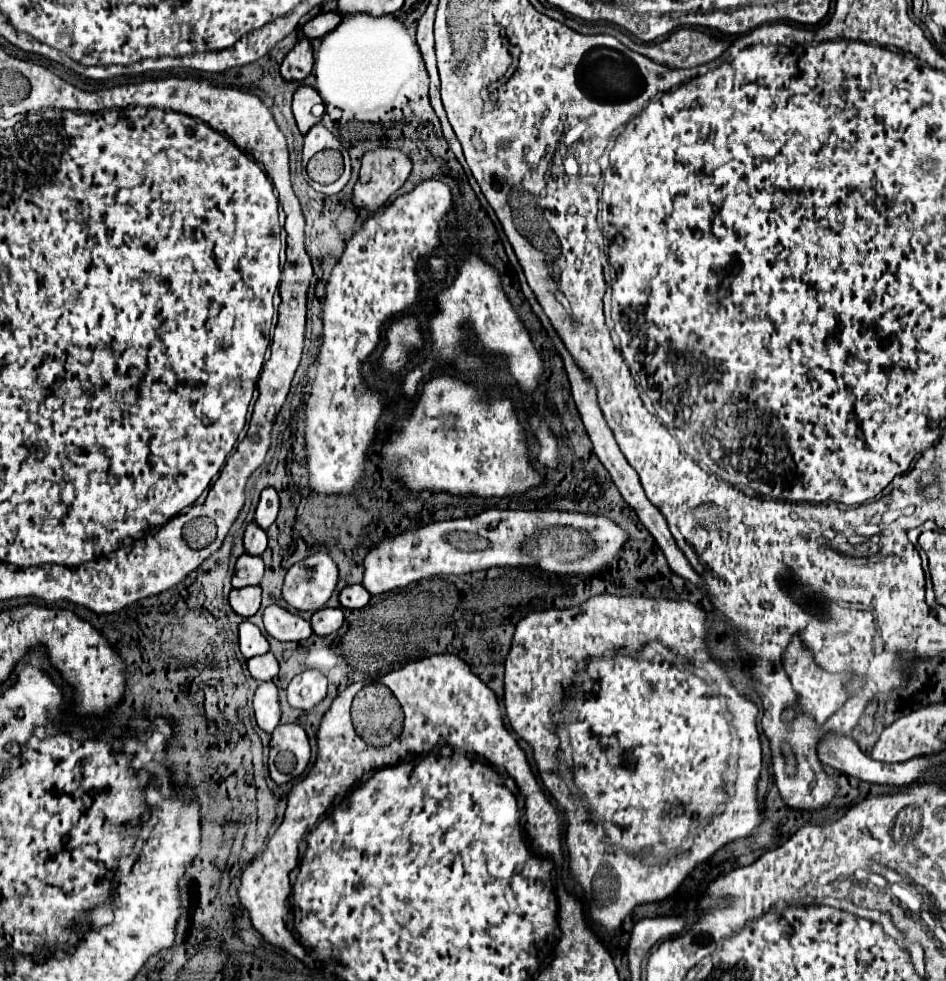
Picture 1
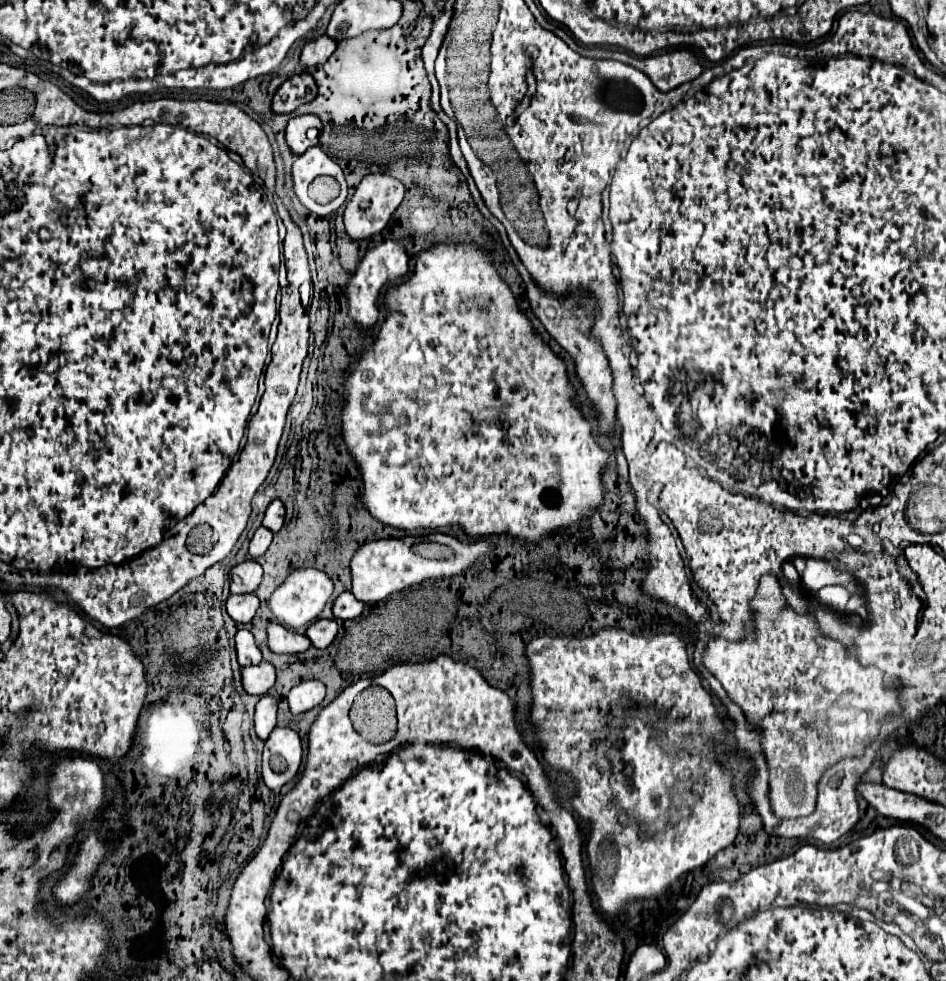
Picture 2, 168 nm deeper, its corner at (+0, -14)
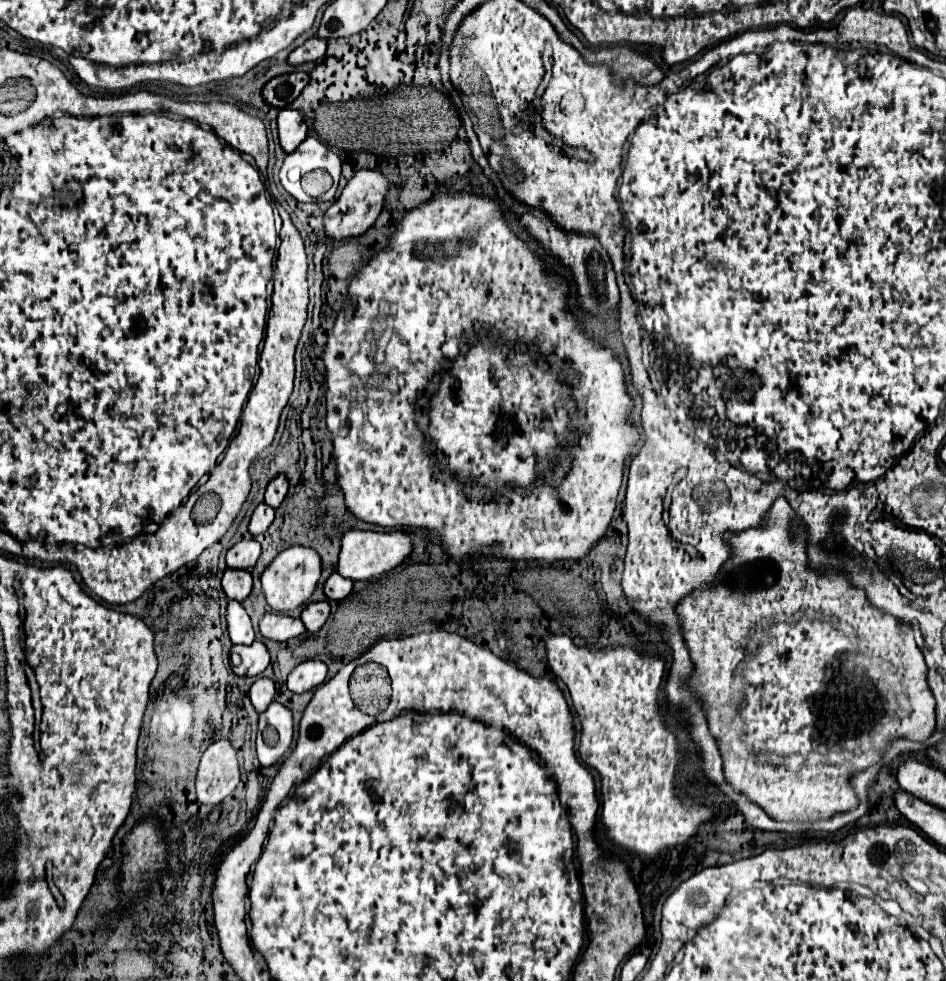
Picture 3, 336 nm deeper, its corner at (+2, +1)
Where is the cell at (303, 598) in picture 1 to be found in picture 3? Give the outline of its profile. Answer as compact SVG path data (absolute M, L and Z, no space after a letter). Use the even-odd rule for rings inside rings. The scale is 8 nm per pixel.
M291 546L287 550L279 552L279 556L261 574L261 586L263 586L265 600L277 612L295 610L303 604L307 604L309 596L313 594L313 590L317 586L319 576L321 576L319 554L311 548L305 548L305 546Z

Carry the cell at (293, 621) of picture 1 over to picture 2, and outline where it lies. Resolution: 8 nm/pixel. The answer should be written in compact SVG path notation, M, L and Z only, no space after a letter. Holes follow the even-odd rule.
M271 623L267 627L267 637L269 637L267 645L273 653L303 653L311 647L307 635L295 633L293 629L287 629L279 623Z

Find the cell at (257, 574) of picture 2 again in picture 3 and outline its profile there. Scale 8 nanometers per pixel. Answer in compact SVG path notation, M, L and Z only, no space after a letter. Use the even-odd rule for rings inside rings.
M241 540L227 552L227 566L229 568L251 568L261 554L261 546L257 540Z

